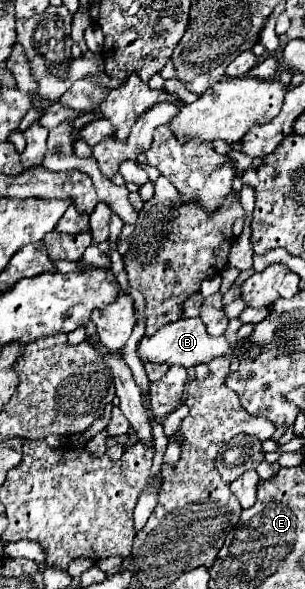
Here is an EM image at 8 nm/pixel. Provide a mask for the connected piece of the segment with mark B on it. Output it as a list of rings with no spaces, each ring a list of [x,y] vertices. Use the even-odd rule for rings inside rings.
[[[182,317],[176,323],[168,323],[166,327],[158,329],[152,337],[144,337],[138,343],[138,355],[140,359],[150,359],[152,363],[166,363],[166,365],[182,365],[182,367],[194,367],[200,363],[210,363],[214,357],[248,357],[256,359],[258,357],[258,347],[250,343],[250,339],[236,339],[234,345],[226,341],[226,337],[212,337],[206,331],[206,325],[202,323],[200,317],[196,319],[186,319]]]

